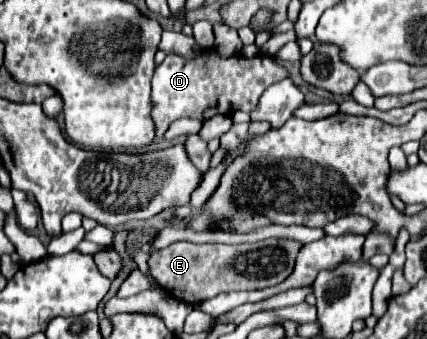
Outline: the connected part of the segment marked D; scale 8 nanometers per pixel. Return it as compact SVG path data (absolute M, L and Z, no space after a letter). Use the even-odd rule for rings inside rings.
M212 47L196 57L170 53L156 67L152 77L152 99L156 103L152 119L156 123L156 139L162 139L166 129L178 119L198 119L204 123L214 115L232 115L234 111L250 113L256 109L262 91L270 83L286 77L288 69L268 55L222 57Z

